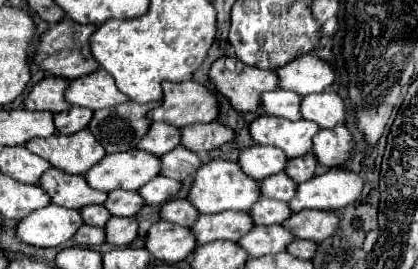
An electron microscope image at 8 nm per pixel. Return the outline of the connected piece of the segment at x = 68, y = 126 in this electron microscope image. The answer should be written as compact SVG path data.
M69 108L65 112L59 112L53 116L53 122L55 122L55 128L59 134L75 134L83 128L87 128L89 120L91 120L93 112L89 108Z

